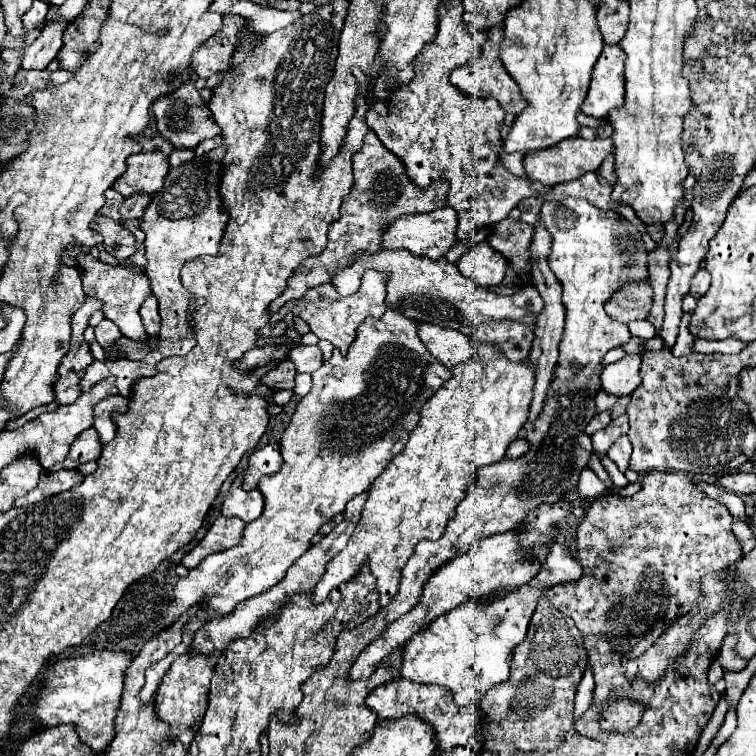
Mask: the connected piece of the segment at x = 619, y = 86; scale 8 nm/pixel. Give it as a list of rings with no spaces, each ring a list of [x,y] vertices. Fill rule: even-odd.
[[[604,46],[594,70],[582,112],[594,118],[608,118],[624,102],[624,52],[620,46]]]

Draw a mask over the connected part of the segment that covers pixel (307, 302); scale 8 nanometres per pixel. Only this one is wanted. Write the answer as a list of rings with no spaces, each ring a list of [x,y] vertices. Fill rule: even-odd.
[[[366,270],[360,290],[352,296],[340,296],[340,294],[336,294],[336,286],[320,284],[320,286],[308,290],[304,298],[284,304],[276,314],[272,314],[272,322],[282,320],[286,316],[286,312],[290,310],[296,316],[302,316],[310,324],[310,330],[316,336],[330,340],[336,348],[340,348],[344,352],[354,342],[356,330],[364,322],[366,316],[376,316],[378,318],[386,312],[386,302],[384,302],[386,300],[386,282],[388,282],[388,274],[380,274],[376,270]]]

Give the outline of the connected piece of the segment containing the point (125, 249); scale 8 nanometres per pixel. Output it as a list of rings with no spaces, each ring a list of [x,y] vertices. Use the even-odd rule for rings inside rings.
[[[100,216],[92,222],[92,228],[104,236],[104,248],[112,252],[118,260],[126,260],[136,252],[134,236],[126,228],[122,228],[118,222]]]

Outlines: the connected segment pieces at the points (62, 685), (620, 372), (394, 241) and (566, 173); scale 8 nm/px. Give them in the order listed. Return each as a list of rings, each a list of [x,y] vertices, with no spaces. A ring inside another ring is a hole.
[[[96,650],[92,654],[58,660],[44,672],[44,690],[36,702],[36,718],[42,726],[74,724],[80,740],[94,752],[104,752],[104,746],[112,742],[114,718],[120,708],[120,694],[124,690],[124,668],[130,666],[132,654]]]
[[[636,354],[624,356],[620,362],[614,362],[614,364],[606,366],[602,370],[602,378],[600,380],[602,380],[602,390],[606,394],[612,394],[616,398],[630,396],[636,390],[636,386],[640,386],[640,356],[636,356]]]
[[[450,206],[442,210],[434,210],[428,214],[410,214],[404,218],[398,218],[384,234],[384,248],[404,248],[412,252],[414,256],[428,256],[432,260],[438,260],[448,254],[448,250],[458,242],[456,236],[456,226],[458,226],[458,214]]]
[[[580,136],[568,138],[560,142],[558,146],[552,146],[552,150],[540,150],[524,156],[524,168],[530,180],[538,180],[544,186],[556,186],[562,182],[570,182],[580,178],[586,172],[596,172],[606,156],[612,154],[614,142],[610,138],[596,138],[596,140],[584,140]]]

